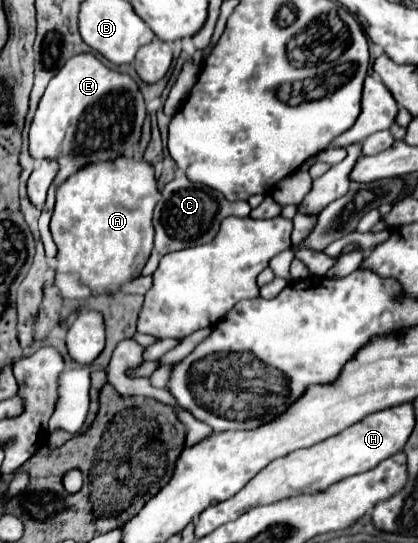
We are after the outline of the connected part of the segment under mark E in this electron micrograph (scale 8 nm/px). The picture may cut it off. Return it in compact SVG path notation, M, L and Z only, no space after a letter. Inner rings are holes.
M81 54L67 60L49 82L29 128L31 158L59 162L59 172L47 192L47 202L53 202L53 192L61 182L93 160L105 162L133 154L135 142L141 140L145 118L147 108L143 96L129 76L105 68L93 54Z

